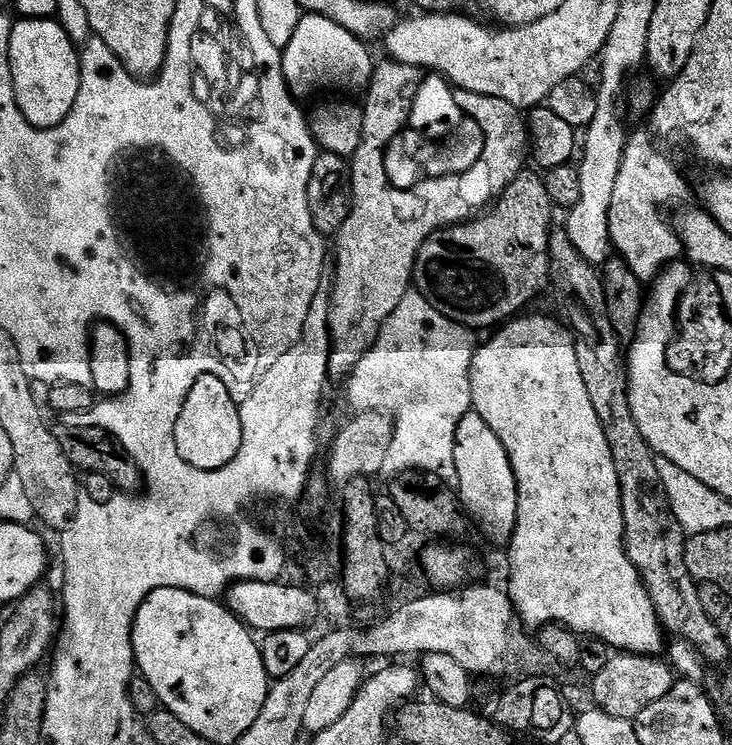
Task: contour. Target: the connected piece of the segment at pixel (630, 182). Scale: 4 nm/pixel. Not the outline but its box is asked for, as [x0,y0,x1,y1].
[610,132,688,282]

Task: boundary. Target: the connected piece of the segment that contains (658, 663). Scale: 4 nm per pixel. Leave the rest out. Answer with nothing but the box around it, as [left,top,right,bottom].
[591,652,677,721]

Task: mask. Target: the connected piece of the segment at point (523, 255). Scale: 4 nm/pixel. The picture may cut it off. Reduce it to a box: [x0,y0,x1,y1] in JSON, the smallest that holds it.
[412,170,554,330]

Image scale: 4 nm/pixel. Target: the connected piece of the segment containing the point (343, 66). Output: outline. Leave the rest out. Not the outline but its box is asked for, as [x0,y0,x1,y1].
[282,15,374,98]

